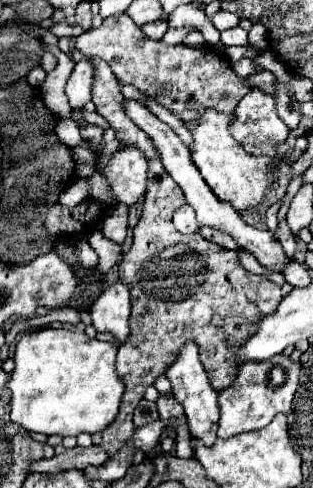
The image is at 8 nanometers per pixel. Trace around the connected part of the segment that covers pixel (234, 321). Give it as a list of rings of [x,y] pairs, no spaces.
[[[101,58],[89,60],[97,66],[97,82],[93,84],[93,104],[97,106],[97,112],[111,124],[121,144],[141,150],[149,162],[149,182],[143,196],[143,214],[133,230],[133,246],[123,256],[123,270],[129,270],[133,306],[129,320],[133,336],[129,342],[121,344],[117,352],[117,372],[125,382],[125,394],[113,426],[93,434],[93,444],[105,448],[105,452],[113,456],[135,432],[133,410],[145,396],[145,390],[165,374],[185,344],[197,344],[209,382],[213,390],[221,392],[229,388],[239,374],[235,364],[235,350],[257,332],[257,322],[263,316],[269,316],[277,310],[283,296],[275,282],[247,272],[241,266],[235,250],[227,250],[215,242],[209,242],[199,232],[181,234],[175,230],[171,218],[175,210],[185,204],[181,188],[161,166],[151,138],[141,132],[125,114],[121,84],[117,78],[113,78],[109,64],[101,62]]]

